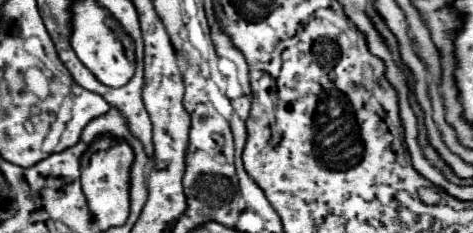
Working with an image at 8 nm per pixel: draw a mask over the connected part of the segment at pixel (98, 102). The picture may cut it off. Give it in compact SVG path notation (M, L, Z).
M74 81L68 83L70 87L70 97L72 97L72 119L68 121L66 129L62 131L62 137L60 137L60 143L58 147L54 149L54 153L60 153L68 147L72 147L78 139L80 139L80 133L82 129L86 127L88 121L92 121L94 117L100 117L108 111L108 103L96 95L96 93L90 93L86 89L82 89L80 85L76 85Z

